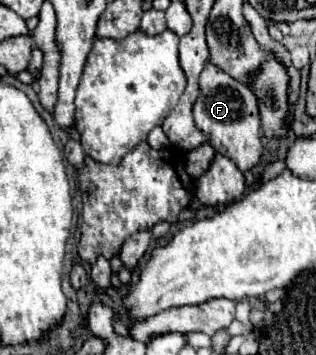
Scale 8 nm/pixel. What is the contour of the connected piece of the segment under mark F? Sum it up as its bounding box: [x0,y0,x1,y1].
[192,61,262,171]

